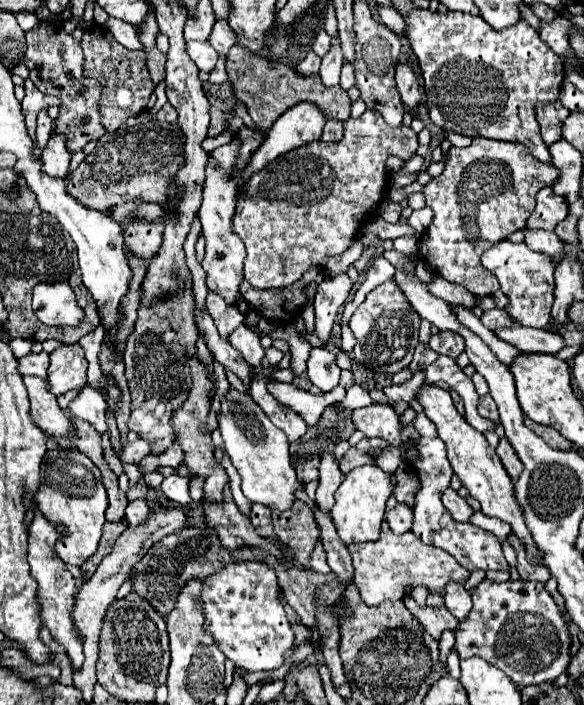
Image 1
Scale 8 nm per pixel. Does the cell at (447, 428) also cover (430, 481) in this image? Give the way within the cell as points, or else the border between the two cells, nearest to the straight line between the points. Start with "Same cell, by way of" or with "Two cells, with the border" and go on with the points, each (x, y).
Two cells, with the border (438, 436), (440, 437), (440, 440), (444, 441), (447, 457), (449, 463), (451, 463), (452, 472), (454, 473)

